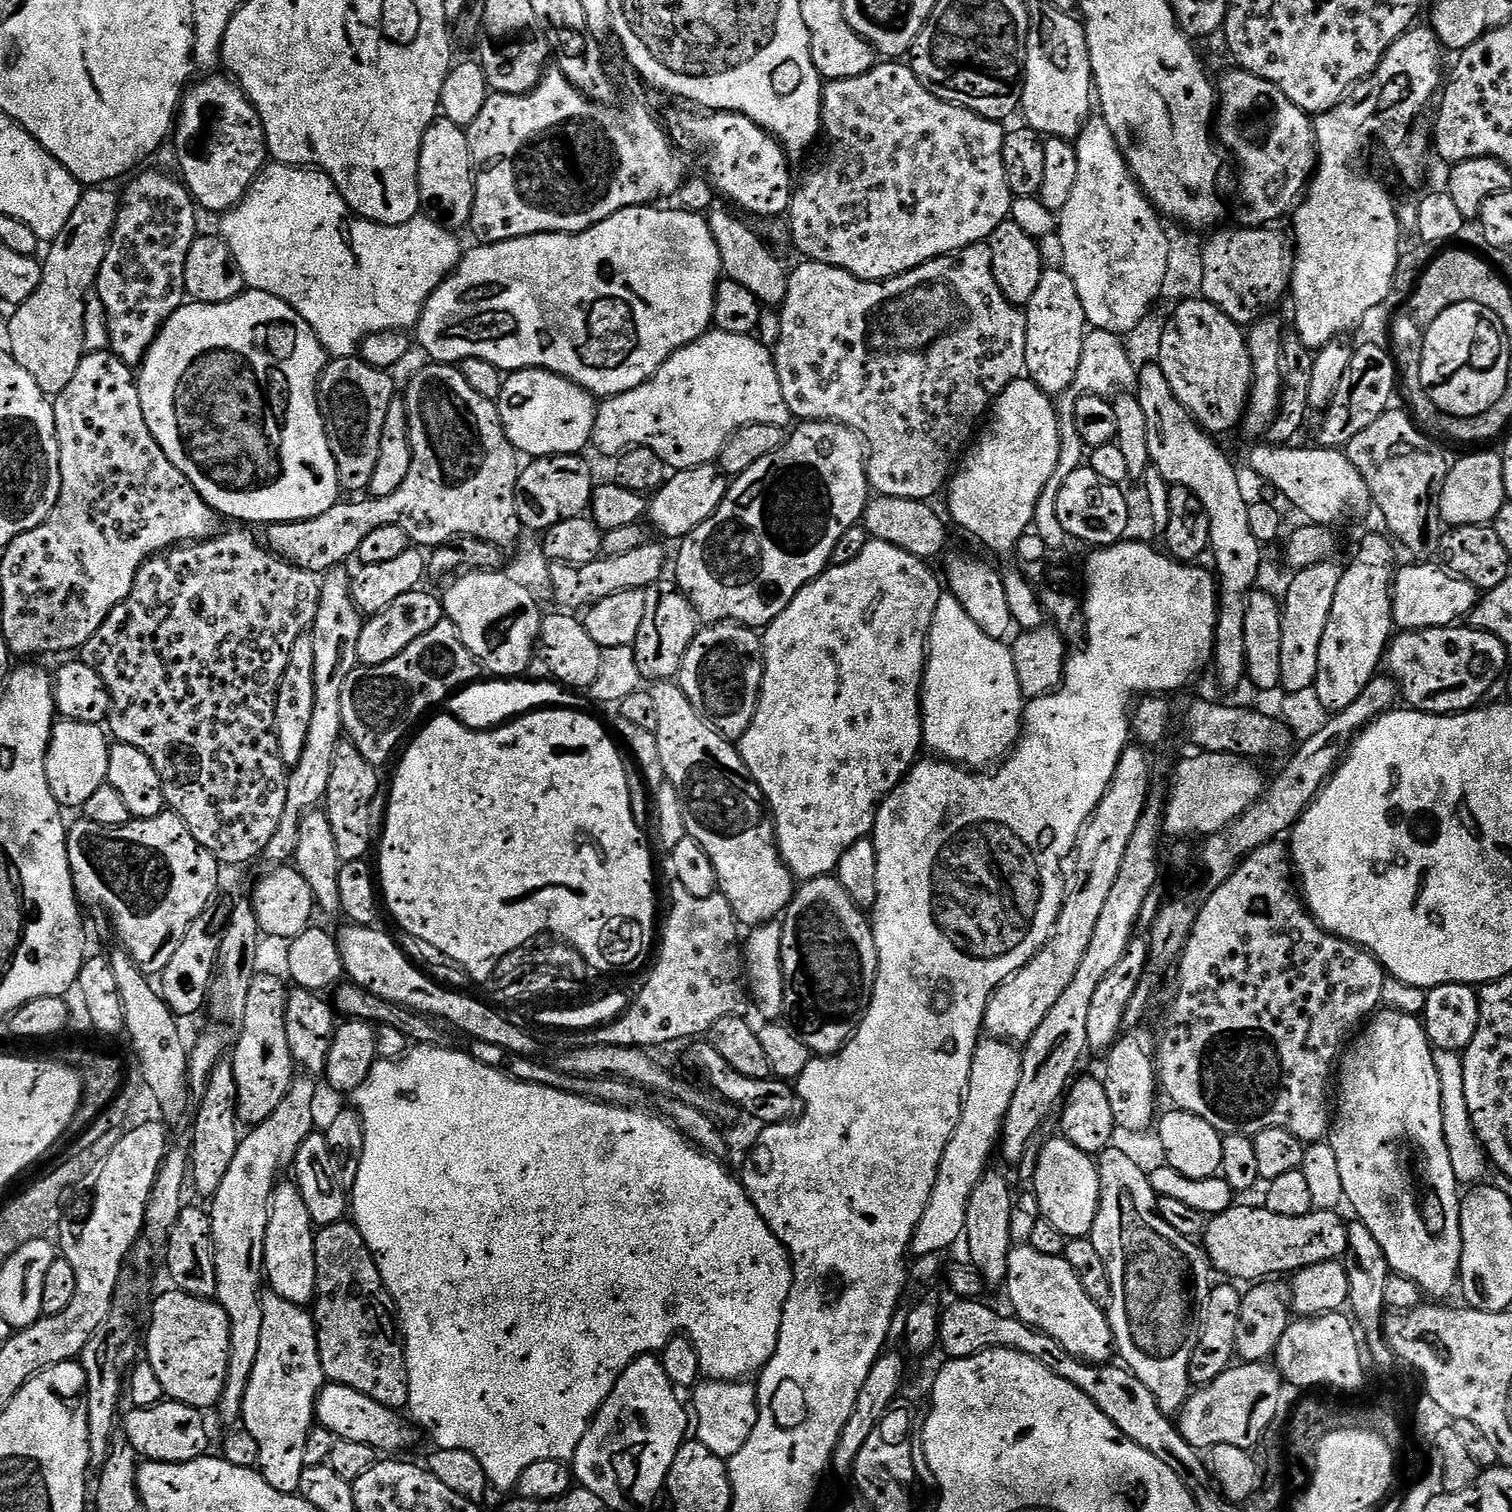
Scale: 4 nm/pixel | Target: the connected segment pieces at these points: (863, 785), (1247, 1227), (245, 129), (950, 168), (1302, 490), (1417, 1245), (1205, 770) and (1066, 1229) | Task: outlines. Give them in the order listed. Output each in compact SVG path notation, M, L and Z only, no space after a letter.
M869 539L866 550L862 550L862 554L858 554L858 558L854 558L854 562L846 562L845 564L828 567L819 578L813 580L811 584L807 584L792 599L790 606L786 606L786 610L782 610L782 614L778 614L778 618L774 618L774 622L770 622L768 627L763 629L764 681L760 687L760 701L756 707L752 724L746 730L743 738L738 742L738 747L740 756L744 759L748 767L748 775L756 781L757 786L762 790L764 799L772 813L772 818L776 826L776 846L780 849L780 857L784 859L784 865L790 869L797 881L813 880L819 876L831 876L835 873L838 862L842 862L842 854L846 854L846 850L850 850L850 846L854 846L854 842L865 839L871 833L872 827L876 825L876 815L880 809L880 803L898 787L901 780L908 775L908 772L912 769L912 765L916 763L918 757L921 755L924 742L924 727L922 726L922 718L920 717L920 691L924 689L924 668L928 665L928 635L930 634L930 626L934 622L934 610L938 610L938 602L942 595L941 577L939 580L928 568L931 567L927 560L920 560L906 550L898 550L898 546L890 546L890 542Z
M1233 1206L1207 1221L1202 1237L1202 1247L1211 1267L1217 1273L1225 1272L1228 1275L1225 1277L1236 1282L1241 1282L1240 1280L1260 1282L1265 1278L1276 1278L1272 1276L1278 1275L1279 1272L1295 1274L1301 1268L1309 1268L1323 1260L1340 1260L1345 1255L1348 1224L1340 1221L1340 1214L1336 1210L1313 1210L1307 1212L1305 1216L1286 1218L1282 1214L1274 1214L1263 1206L1257 1206L1257 1208Z
M208 74L200 79L204 80L197 79L185 91L174 121L176 163L182 183L188 187L197 205L203 211L205 208L208 212L223 214L240 203L241 198L247 194L249 186L256 181L266 166L266 161L269 159L268 146L264 142L264 127L260 116L256 113L256 107L235 80L224 74Z
M880 62L858 78L827 81L822 94L820 127L823 139L828 139L824 160L818 161L805 174L801 184L799 181L798 187L792 193L792 206L786 216L786 221L788 220L789 226L792 227L792 240L796 243L797 250L804 255L801 257L809 261L841 268L858 280L889 280L926 262L936 260L939 256L958 254L963 248L987 241L988 237L994 234L994 230L998 230L1000 223L1011 217L1014 197L1010 182L1006 182L1006 166L1002 162L1005 125L982 118L970 110L959 108L956 104L930 94L930 90L926 90L926 86L918 82L907 63Z
M1260 442L1248 456L1248 464L1268 484L1273 484L1298 511L1305 521L1335 525L1339 516L1360 516L1372 504L1372 495L1362 474L1350 462L1341 449L1296 448L1297 446L1273 446Z
M1393 1008L1377 1011L1363 1025L1359 1035L1347 1045L1346 1051L1339 1061L1340 1101L1337 1104L1335 1101L1334 1104L1334 1119L1330 1124L1330 1143L1334 1150L1334 1158L1338 1158L1338 1171L1342 1173L1344 1200L1356 1211L1355 1219L1363 1223L1366 1229L1373 1234L1375 1241L1382 1248L1382 1253L1385 1254L1386 1262L1391 1271L1402 1274L1420 1285L1421 1293L1428 1295L1429 1292L1432 1295L1429 1297L1444 1298L1440 1296L1446 1295L1452 1287L1454 1289L1457 1287L1460 1274L1463 1246L1462 1230L1459 1229L1459 1210L1462 1192L1458 1187L1454 1166L1450 1166L1450 1150L1446 1146L1446 1138L1442 1130L1442 1090L1440 1089L1438 1070L1434 1066L1433 1051L1432 1044L1428 1041L1428 1035L1424 1033L1423 1023L1417 1017L1405 1012L1396 1012Z
M1205 752L1188 756L1172 776L1172 789L1166 792L1164 830L1172 838L1207 838L1243 816L1264 793L1266 779L1251 759L1229 752Z
M1063 1138L1043 1141L1030 1184L1038 1198L1041 1217L1050 1221L1054 1230L1058 1230L1065 1238L1084 1238L1091 1233L1094 1218L1100 1209L1100 1170L1097 1161L1089 1153L1078 1150L1078 1146Z

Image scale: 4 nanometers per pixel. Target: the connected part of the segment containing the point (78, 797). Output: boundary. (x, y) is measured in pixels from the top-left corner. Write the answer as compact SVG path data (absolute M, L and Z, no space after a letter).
M57 719L52 726L52 737L46 754L46 778L50 782L50 794L60 803L61 809L68 808L83 809L98 786L108 782L108 749L110 747L110 736L101 725L87 724L86 722L74 722L73 720Z

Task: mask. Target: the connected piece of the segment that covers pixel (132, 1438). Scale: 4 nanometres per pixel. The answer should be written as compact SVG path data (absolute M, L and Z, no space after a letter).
M161 1402L152 1408L132 1408L129 1416L122 1420L122 1436L136 1451L137 1457L145 1461L157 1460L160 1464L181 1464L205 1455L208 1448L208 1428L204 1425L205 1413L199 1408L191 1408L175 1402Z

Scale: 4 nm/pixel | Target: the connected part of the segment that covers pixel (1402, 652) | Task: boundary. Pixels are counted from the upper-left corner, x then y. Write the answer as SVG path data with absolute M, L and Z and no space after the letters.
M1449 626L1446 628L1423 628L1417 632L1406 632L1401 631L1399 635L1395 637L1389 643L1388 651L1386 653L1386 672L1387 675L1391 676L1396 682L1396 687L1398 689L1399 695L1404 696L1409 700L1411 707L1417 712L1431 712L1434 716L1451 716L1458 712L1467 712L1479 705L1483 698L1483 695L1490 690L1490 686L1494 682L1498 682L1505 675L1504 667L1508 664L1508 652L1509 649L1504 645L1499 638L1492 635L1491 631L1484 630L1484 632L1479 632L1476 628L1460 628L1464 626Z

